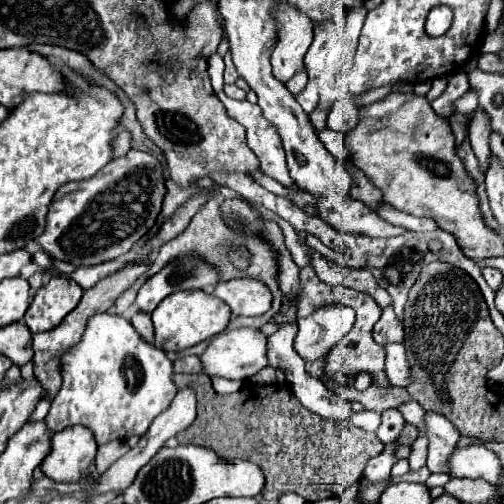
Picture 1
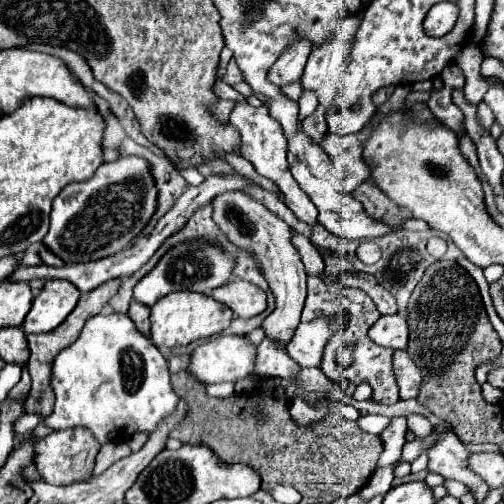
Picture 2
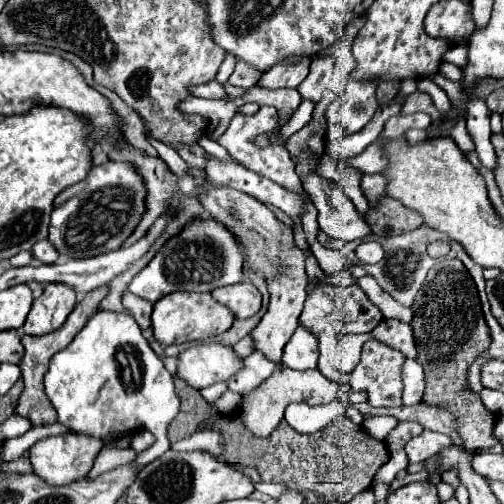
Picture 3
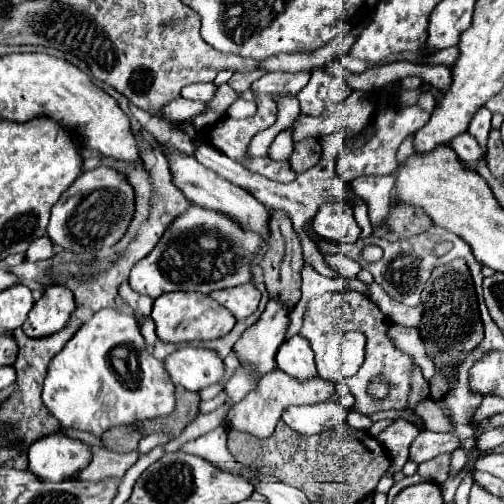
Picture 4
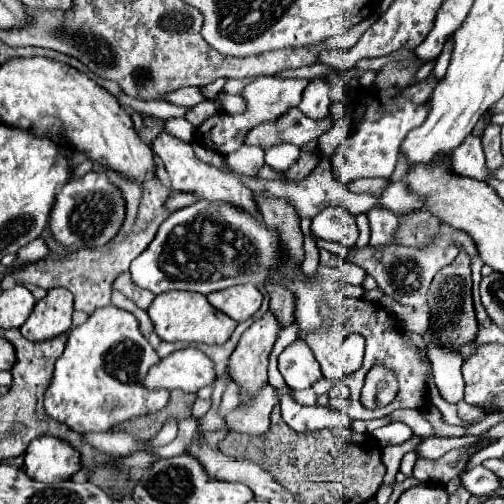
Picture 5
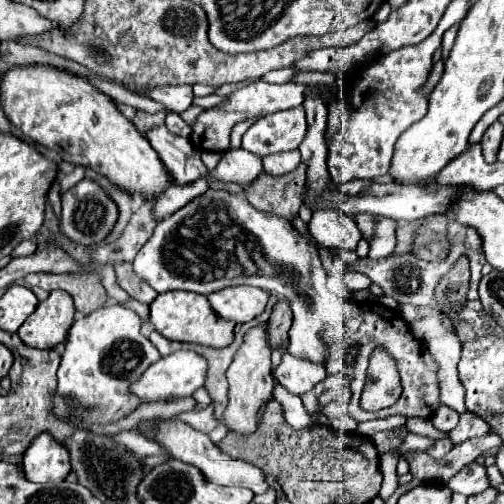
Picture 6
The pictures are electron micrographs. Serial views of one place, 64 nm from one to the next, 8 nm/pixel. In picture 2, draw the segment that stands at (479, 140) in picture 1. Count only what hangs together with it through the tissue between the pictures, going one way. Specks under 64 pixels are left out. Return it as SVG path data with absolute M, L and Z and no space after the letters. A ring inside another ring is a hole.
M484 102L478 104L478 122L480 122L480 128L484 128L484 130L490 130L492 124L494 124L492 110Z

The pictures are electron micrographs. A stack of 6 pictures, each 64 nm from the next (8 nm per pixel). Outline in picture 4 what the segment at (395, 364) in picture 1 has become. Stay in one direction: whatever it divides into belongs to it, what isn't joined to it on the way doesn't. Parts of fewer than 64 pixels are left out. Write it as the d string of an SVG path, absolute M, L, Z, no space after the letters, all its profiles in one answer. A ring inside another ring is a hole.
M412 366L412 374L410 374L410 398L408 398L408 408L416 408L422 400L428 398L428 382L422 376L422 368L420 366Z

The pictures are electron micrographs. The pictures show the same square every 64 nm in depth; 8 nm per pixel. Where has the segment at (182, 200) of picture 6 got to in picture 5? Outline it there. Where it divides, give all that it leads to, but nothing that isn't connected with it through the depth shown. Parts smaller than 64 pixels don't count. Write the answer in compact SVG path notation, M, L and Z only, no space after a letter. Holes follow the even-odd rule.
M172 192L172 200L170 200L170 208L176 208L176 210L180 210L180 208L184 208L184 206L188 206L188 204L194 204L198 198L194 196L194 194L182 194L182 192Z

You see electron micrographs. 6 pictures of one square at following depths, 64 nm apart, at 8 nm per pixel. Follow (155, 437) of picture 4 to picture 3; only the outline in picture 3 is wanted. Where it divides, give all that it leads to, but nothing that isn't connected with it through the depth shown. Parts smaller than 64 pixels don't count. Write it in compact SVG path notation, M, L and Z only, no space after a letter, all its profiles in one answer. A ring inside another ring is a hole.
M148 430L136 432L130 442L130 447L137 453L148 449L155 442L153 434Z

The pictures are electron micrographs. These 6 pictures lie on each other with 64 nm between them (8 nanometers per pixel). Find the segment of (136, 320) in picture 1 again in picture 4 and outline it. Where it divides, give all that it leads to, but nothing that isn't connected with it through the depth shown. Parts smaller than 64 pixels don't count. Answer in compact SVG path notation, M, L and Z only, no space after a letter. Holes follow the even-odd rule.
M122 284L122 286L120 286L120 296L122 296L122 300L128 304L128 308L134 312L136 318L148 318L148 316L150 316L150 312L152 312L152 302L154 302L152 298L134 292L128 284Z

